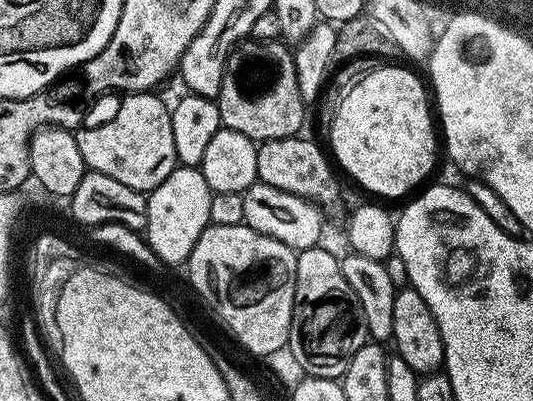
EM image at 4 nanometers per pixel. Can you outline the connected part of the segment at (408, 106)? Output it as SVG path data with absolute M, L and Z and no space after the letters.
M395 64L376 65L375 70L369 72L369 76L365 76L365 80L361 80L361 84L354 86L341 99L339 107L335 110L335 115L329 123L329 129L331 129L329 150L337 166L337 161L339 161L338 169L340 171L343 169L349 177L356 178L371 193L368 195L378 196L380 199L399 198L402 194L407 193L410 195L420 185L418 182L434 168L435 138L437 142L433 106L429 101L429 90L424 79L422 82L413 71L406 70L403 66L391 65Z

